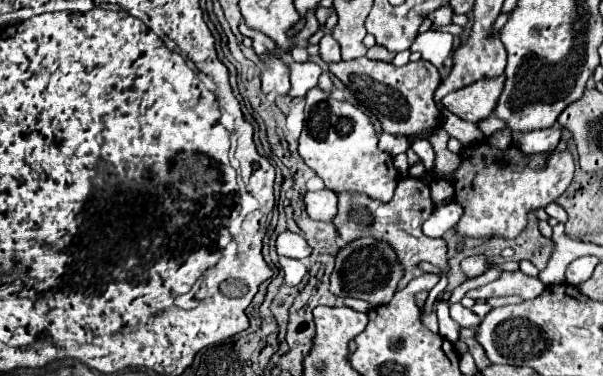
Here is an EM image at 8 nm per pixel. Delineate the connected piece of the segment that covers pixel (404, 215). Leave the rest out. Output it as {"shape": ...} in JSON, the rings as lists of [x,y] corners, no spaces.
{"shape":[[[402,177],[394,197],[388,203],[374,201],[364,193],[338,193],[338,213],[332,219],[332,223],[336,225],[338,235],[346,243],[360,237],[368,237],[368,235],[374,239],[388,241],[398,251],[398,259],[406,271],[414,269],[414,265],[420,261],[428,261],[440,267],[442,273],[448,273],[444,239],[432,239],[422,233],[422,223],[432,215],[432,211],[434,211],[434,205],[430,201],[428,185],[424,181],[414,181],[414,177]]]}

